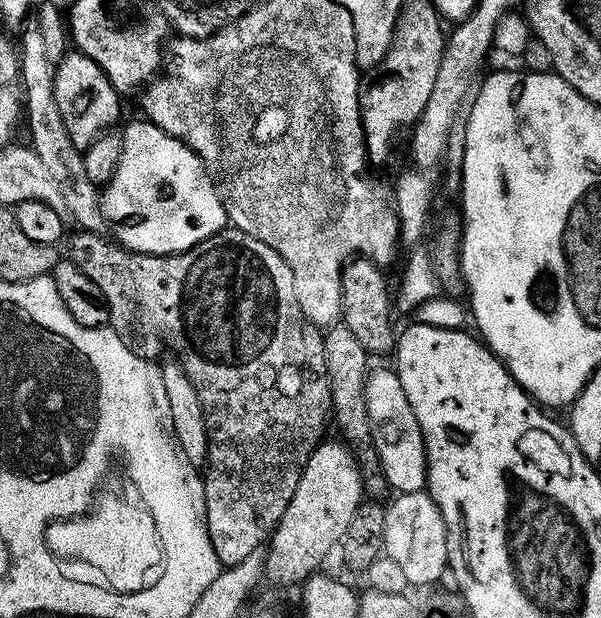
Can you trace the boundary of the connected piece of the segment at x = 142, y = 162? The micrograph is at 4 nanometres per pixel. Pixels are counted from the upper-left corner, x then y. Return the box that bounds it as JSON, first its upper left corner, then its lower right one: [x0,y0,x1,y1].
[101,121,228,255]

